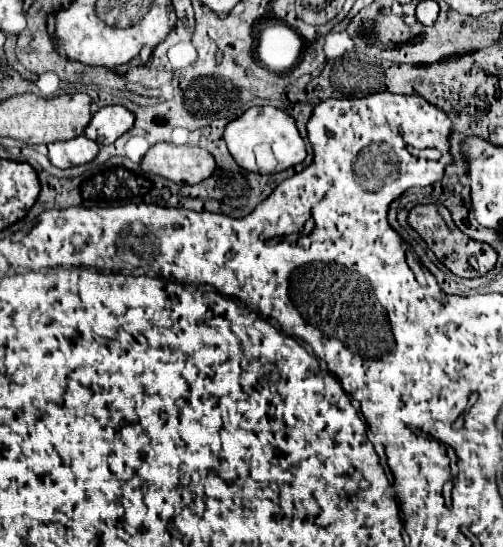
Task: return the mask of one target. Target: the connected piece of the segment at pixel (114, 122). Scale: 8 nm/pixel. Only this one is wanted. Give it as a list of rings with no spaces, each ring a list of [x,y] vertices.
[[[104,106],[92,116],[90,124],[84,130],[84,136],[104,146],[112,144],[116,138],[128,132],[132,124],[134,124],[134,114],[124,106]]]

